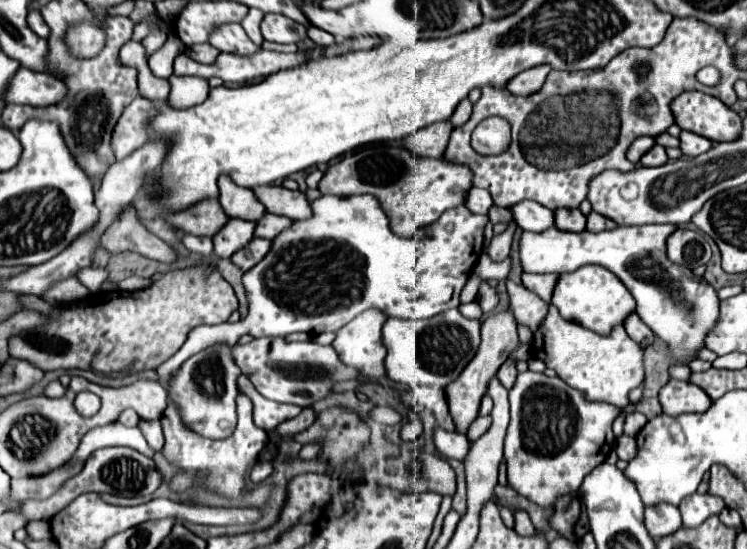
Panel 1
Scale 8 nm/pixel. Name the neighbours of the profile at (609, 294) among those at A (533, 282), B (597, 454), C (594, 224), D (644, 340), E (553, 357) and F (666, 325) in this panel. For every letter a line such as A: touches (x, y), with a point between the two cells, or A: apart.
A: touches (555, 289)
B: apart
C: apart
D: touches (627, 318)
E: touches (581, 324)
F: touches (610, 272)

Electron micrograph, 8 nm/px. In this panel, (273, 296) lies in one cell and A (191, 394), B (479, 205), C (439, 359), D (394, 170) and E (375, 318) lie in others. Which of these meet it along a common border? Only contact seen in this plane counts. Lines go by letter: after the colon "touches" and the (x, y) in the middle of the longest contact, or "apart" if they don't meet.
A: touches (195, 354)
B: touches (474, 212)
C: touches (422, 318)
D: touches (380, 206)
E: touches (363, 312)

